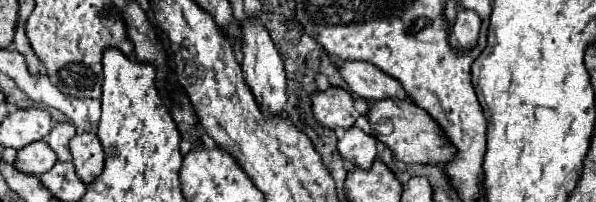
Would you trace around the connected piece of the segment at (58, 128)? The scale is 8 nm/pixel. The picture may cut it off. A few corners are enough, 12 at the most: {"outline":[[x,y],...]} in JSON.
{"outline":[[56,123],[46,141],[58,161],[70,161],[68,143],[76,131],[72,123]]}

